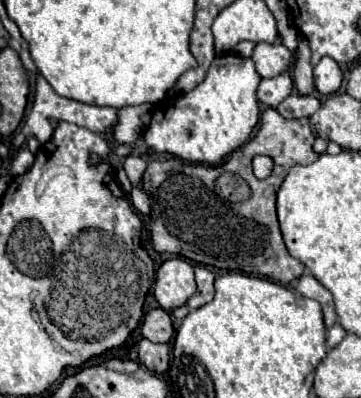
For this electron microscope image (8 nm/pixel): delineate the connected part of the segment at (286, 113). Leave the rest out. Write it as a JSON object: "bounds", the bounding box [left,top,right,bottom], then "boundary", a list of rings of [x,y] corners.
{"bounds":[276,94,320,120],"boundary":[[[290,94],[276,110],[278,110],[284,118],[292,120],[292,118],[306,118],[306,116],[314,114],[318,108],[320,108],[318,98],[314,98],[314,96]]]}

